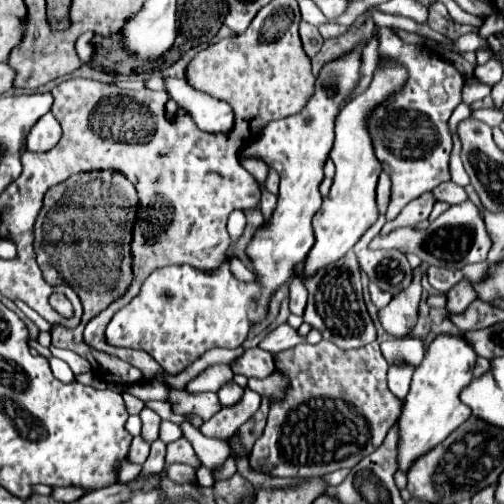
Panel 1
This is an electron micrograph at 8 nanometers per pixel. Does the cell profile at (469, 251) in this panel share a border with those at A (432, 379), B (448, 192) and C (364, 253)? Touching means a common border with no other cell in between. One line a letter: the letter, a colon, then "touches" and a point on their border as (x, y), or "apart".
A: apart
B: touches (459, 202)
C: touches (389, 248)

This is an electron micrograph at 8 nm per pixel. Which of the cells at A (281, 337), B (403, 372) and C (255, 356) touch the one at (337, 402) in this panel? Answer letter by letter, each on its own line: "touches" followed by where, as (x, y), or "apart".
A: touches (290, 347)
B: touches (388, 386)
C: touches (273, 362)

